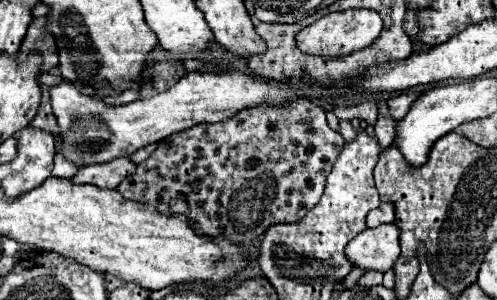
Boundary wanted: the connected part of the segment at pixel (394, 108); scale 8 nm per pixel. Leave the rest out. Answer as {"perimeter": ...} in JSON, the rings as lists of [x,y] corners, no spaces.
{"perimeter":[[[402,94],[402,96],[394,96],[388,100],[388,112],[390,118],[400,120],[412,106],[412,102],[418,98],[418,94]]]}

